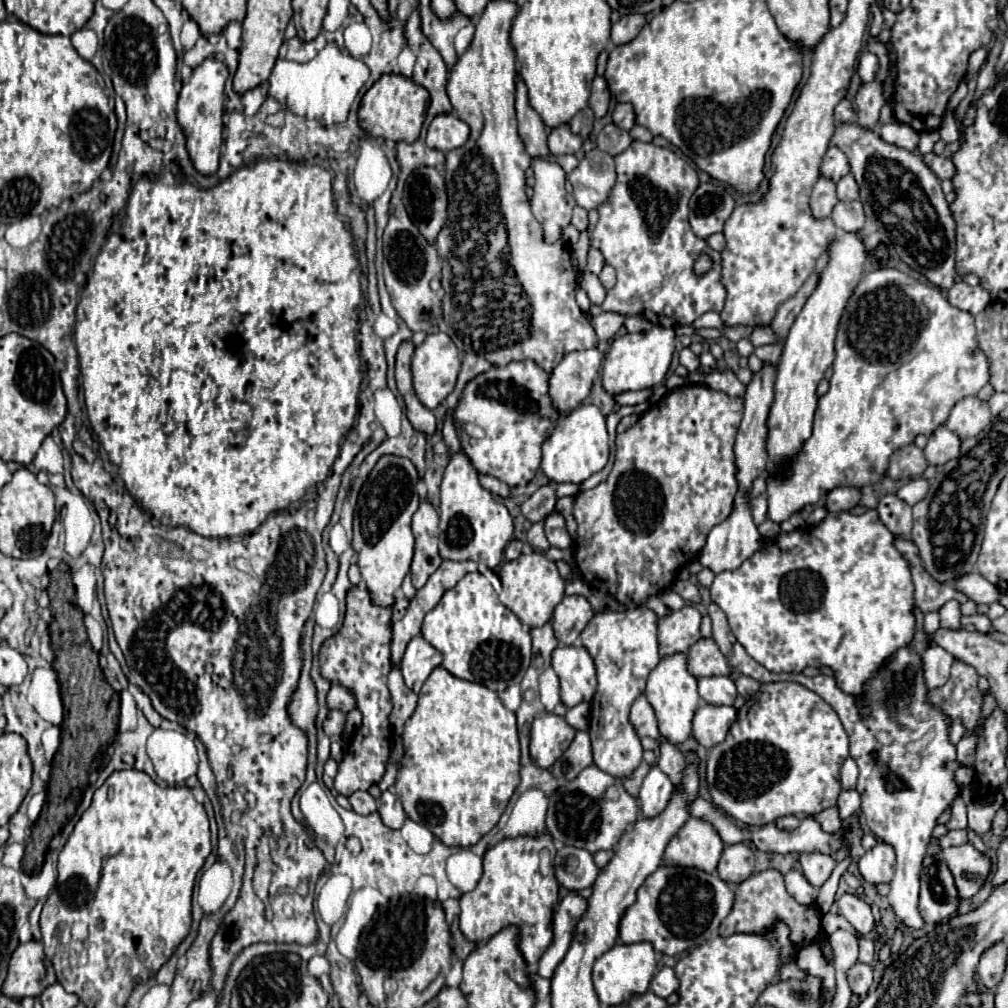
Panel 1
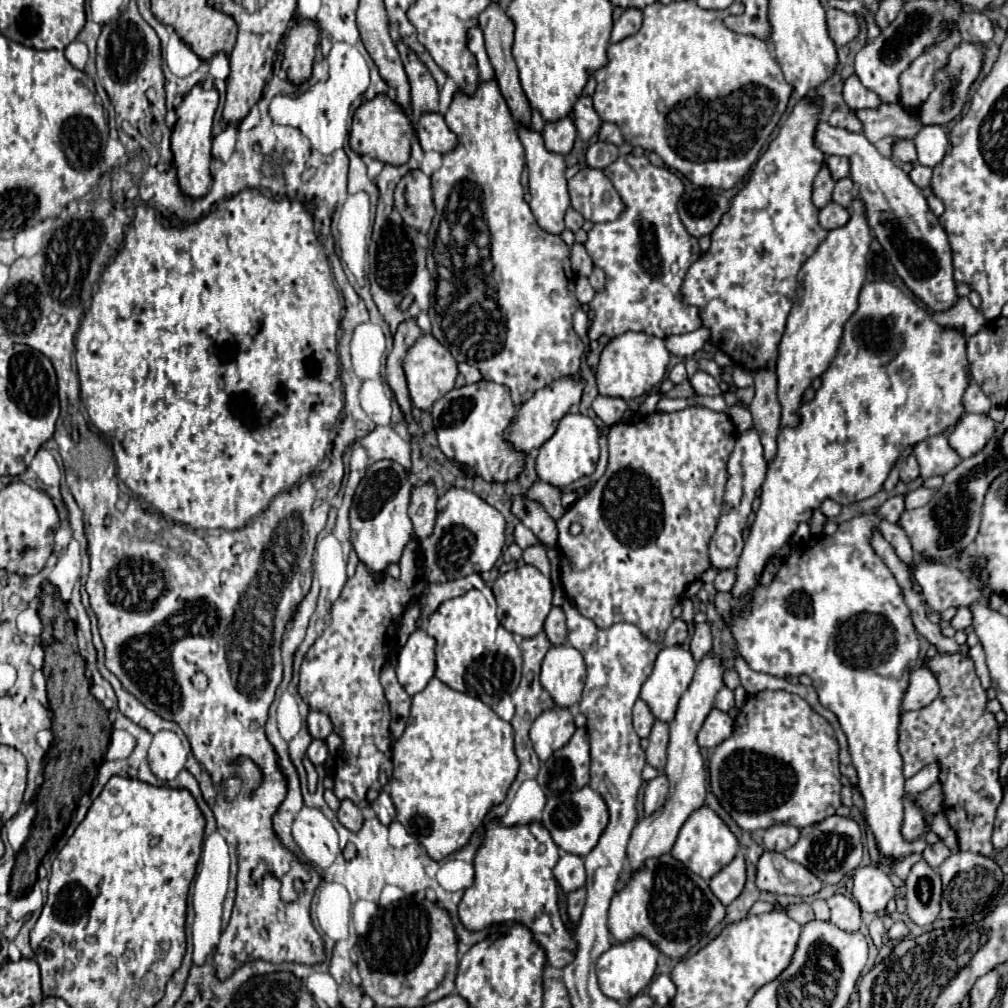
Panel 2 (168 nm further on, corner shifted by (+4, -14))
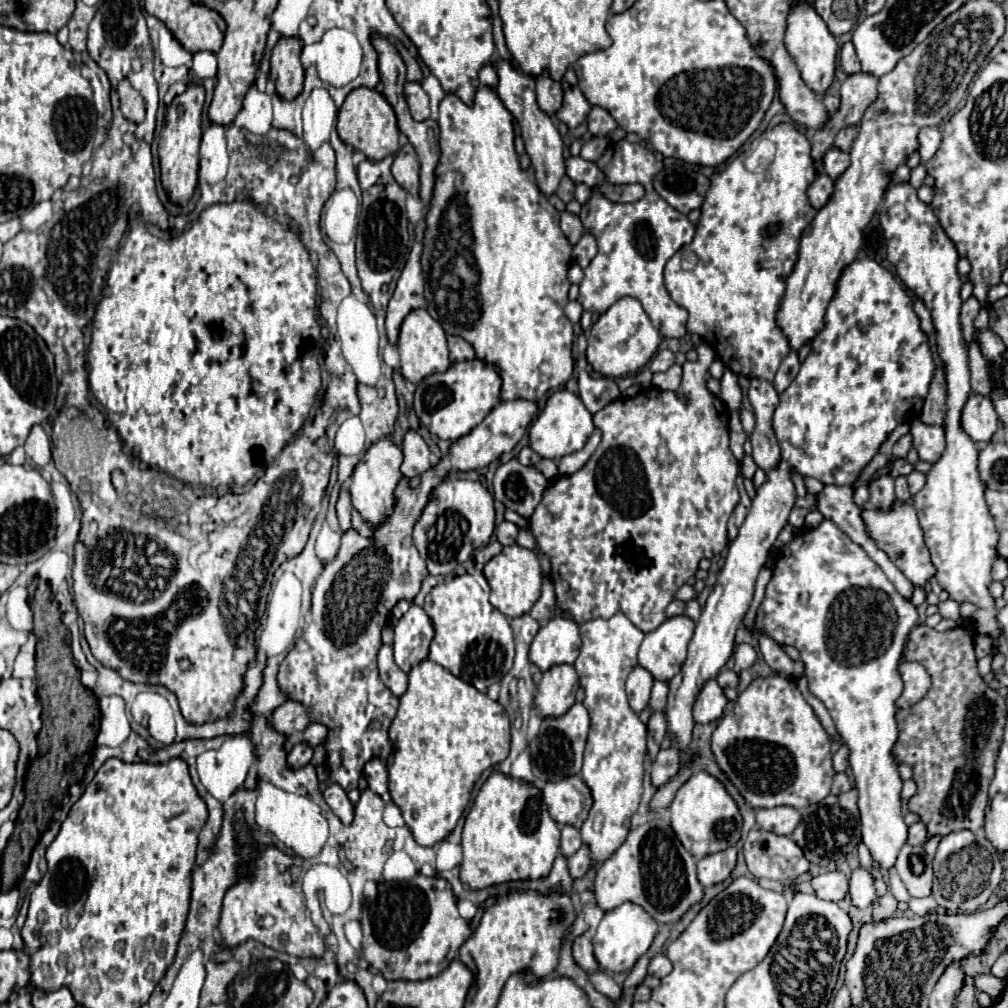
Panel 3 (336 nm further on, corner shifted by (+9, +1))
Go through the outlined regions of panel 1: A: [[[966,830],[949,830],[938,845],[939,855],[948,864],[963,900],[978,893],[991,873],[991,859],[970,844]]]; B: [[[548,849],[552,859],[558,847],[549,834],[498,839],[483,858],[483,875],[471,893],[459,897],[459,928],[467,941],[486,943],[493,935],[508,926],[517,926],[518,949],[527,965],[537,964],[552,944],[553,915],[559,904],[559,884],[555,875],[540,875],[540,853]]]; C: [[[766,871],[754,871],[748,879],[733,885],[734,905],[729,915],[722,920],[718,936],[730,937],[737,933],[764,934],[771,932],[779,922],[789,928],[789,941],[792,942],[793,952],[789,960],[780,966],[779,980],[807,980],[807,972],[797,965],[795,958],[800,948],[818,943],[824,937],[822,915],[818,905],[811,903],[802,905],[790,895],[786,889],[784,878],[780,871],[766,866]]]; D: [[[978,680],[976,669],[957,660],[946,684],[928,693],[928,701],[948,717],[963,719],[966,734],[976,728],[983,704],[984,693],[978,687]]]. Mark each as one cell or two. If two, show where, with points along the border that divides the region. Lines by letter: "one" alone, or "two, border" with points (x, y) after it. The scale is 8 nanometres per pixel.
A: two, border (969, 842), (954, 845), (939, 849)
B: one
C: one
D: one

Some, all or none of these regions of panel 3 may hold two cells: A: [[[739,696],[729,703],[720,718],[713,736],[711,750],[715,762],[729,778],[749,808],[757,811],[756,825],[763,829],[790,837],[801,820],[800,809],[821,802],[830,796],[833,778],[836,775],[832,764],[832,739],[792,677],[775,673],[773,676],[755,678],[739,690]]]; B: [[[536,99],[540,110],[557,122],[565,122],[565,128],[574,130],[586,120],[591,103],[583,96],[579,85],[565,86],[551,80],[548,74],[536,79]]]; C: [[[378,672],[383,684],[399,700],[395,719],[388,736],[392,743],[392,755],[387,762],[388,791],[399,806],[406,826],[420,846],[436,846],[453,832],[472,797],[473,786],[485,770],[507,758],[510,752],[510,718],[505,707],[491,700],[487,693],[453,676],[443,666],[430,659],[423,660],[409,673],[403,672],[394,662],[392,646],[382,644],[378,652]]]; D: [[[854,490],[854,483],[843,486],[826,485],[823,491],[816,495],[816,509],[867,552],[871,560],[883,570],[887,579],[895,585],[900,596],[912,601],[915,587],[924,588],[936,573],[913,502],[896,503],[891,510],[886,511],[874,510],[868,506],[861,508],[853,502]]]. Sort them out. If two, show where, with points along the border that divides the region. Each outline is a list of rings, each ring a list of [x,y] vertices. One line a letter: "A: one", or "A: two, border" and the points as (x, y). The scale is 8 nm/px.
A: two, border (756, 810), (758, 808), (775, 807), (778, 805), (790, 805), (799, 811)
B: two, border (564, 88), (562, 103), (555, 113), (555, 117)
C: two, border (408, 673), (407, 687), (398, 699)
D: two, border (864, 507), (861, 515), (867, 534), (915, 586)

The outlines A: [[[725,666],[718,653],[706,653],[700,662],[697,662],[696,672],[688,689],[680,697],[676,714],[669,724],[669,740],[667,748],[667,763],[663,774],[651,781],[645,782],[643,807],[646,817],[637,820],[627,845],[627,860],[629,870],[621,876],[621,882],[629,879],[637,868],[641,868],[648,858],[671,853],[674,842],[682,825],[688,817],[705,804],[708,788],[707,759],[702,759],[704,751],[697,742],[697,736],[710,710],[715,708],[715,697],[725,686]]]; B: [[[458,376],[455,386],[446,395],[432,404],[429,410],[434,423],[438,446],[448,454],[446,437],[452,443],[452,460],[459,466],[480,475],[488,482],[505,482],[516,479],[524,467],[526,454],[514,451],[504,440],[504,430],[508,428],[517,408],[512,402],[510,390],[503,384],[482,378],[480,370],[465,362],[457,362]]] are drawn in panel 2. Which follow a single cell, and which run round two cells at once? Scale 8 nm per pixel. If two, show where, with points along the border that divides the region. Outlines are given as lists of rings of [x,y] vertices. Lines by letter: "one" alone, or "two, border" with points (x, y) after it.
A: two, border (664, 772), (668, 782), (666, 798), (656, 810), (646, 816)
B: two, border (482, 378), (475, 382), (455, 386)

